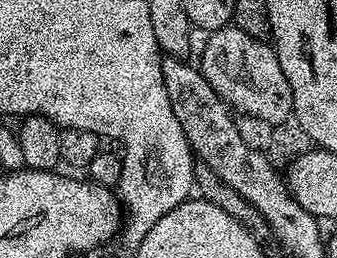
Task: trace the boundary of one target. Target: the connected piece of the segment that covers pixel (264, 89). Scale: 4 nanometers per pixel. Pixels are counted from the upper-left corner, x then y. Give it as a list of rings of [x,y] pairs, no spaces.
[[[233,24],[213,31],[207,38],[210,39],[202,46],[200,69],[228,107],[275,124],[291,121],[294,113],[292,88],[288,76],[284,76],[284,68],[280,68],[278,53],[269,41],[256,40]]]

